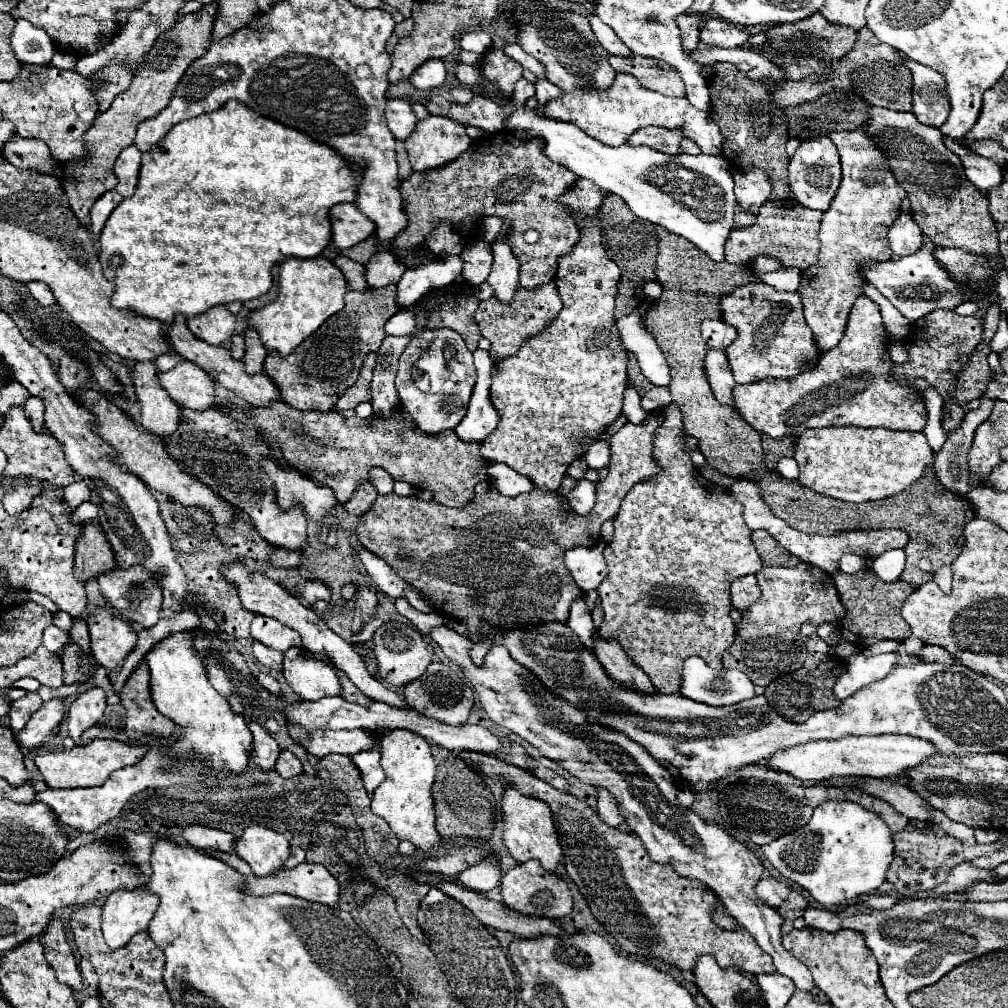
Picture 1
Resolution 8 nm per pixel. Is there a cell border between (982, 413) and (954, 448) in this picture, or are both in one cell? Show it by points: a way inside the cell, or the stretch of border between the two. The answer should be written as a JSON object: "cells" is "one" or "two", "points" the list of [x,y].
{"cells":"one","points":[[968,431],[965,447]]}

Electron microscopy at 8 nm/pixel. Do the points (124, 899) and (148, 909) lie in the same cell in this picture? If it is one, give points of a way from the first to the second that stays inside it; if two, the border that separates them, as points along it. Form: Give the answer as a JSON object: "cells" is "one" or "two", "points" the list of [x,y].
{"cells":"one","points":[[137,903]]}

